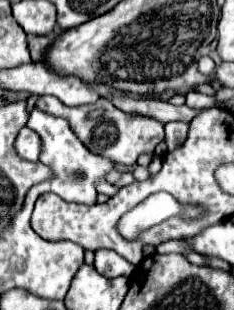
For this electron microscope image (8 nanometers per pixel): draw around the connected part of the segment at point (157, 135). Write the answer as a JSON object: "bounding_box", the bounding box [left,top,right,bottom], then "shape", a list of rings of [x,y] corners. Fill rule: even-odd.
{"bounding_box":[37,96,163,166],"shape":[[[43,96],[37,102],[37,108],[45,110],[47,114],[53,116],[61,116],[65,120],[69,120],[69,124],[73,126],[73,132],[81,138],[81,142],[93,150],[95,154],[101,154],[109,160],[113,160],[115,164],[127,164],[133,166],[139,158],[139,154],[143,152],[153,152],[155,146],[163,140],[163,124],[147,118],[147,116],[137,116],[137,114],[125,114],[121,110],[117,110],[109,100],[99,98],[95,104],[83,104],[83,106],[65,106],[61,100],[53,98],[53,96]],[[93,110],[101,110],[103,114],[97,120],[89,120],[89,114]]]}

